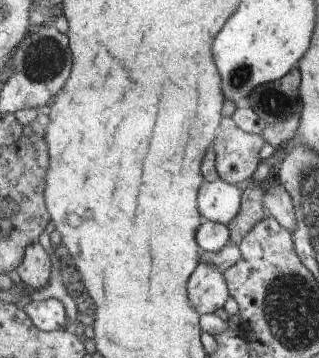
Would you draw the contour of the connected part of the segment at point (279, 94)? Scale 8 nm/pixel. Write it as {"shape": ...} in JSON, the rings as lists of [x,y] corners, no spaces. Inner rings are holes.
{"shape":[[[291,70],[278,81],[259,86],[249,98],[249,106],[269,125],[296,116],[301,112],[301,72]]]}

